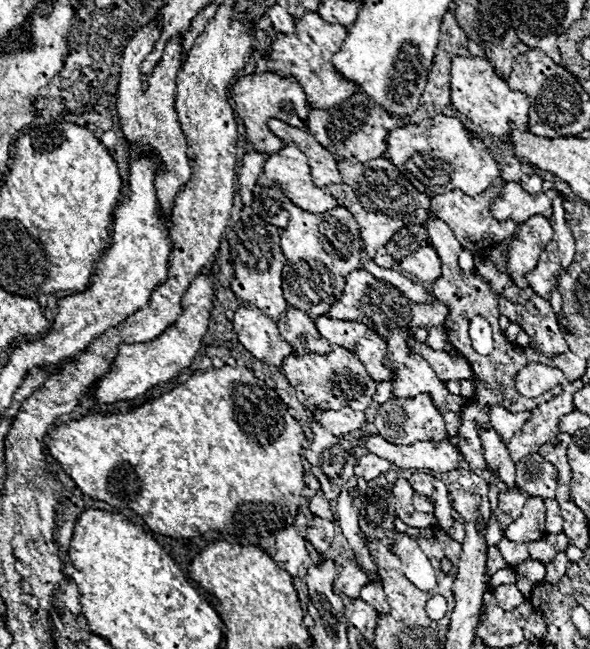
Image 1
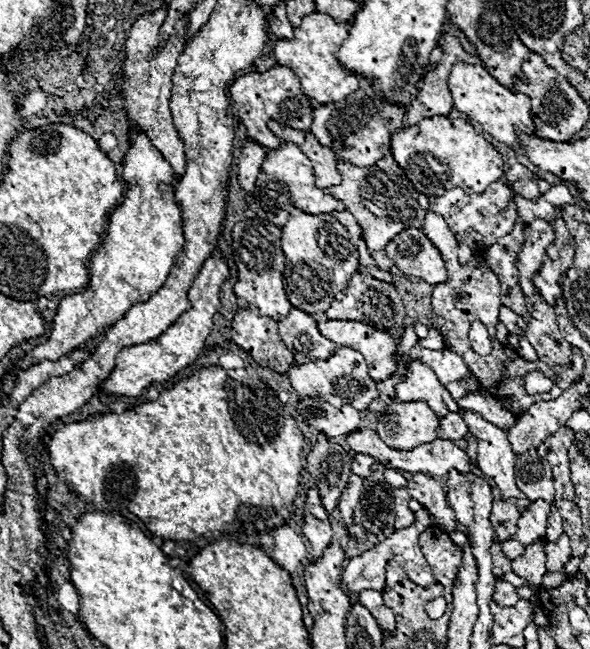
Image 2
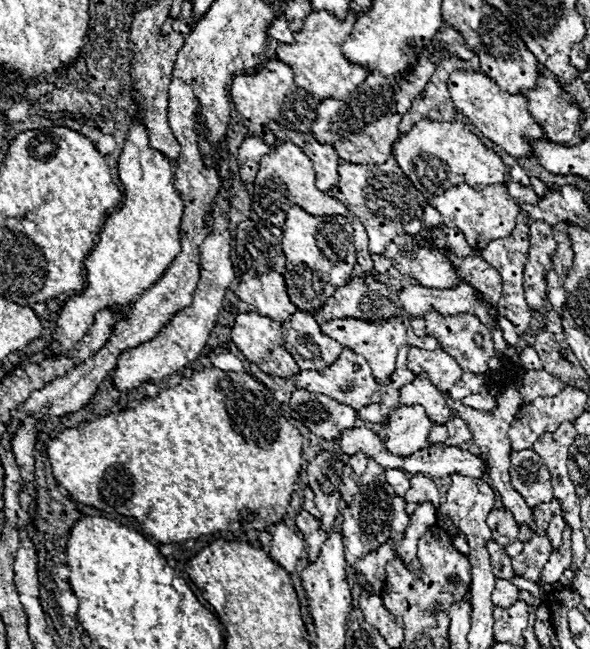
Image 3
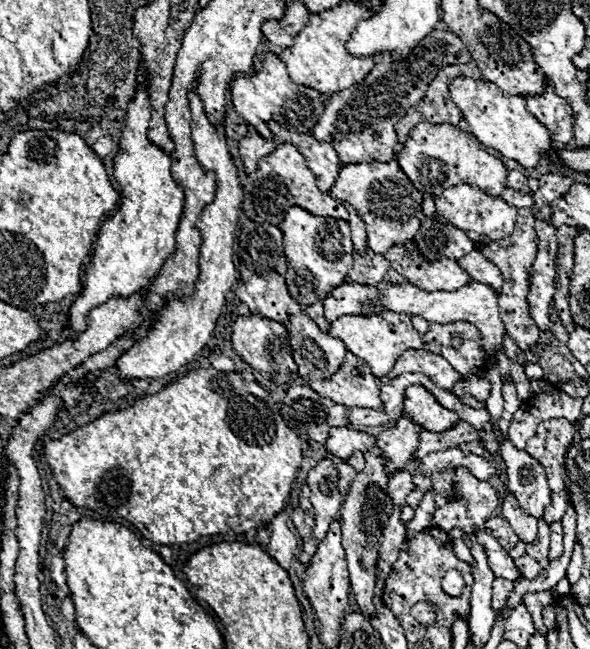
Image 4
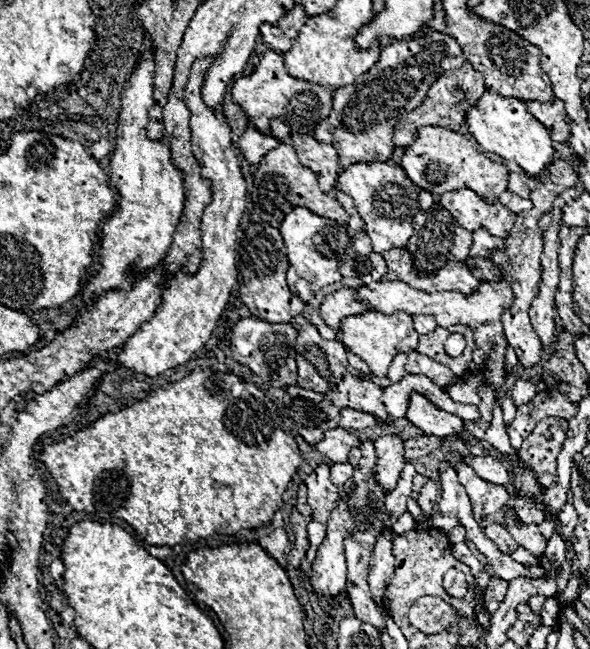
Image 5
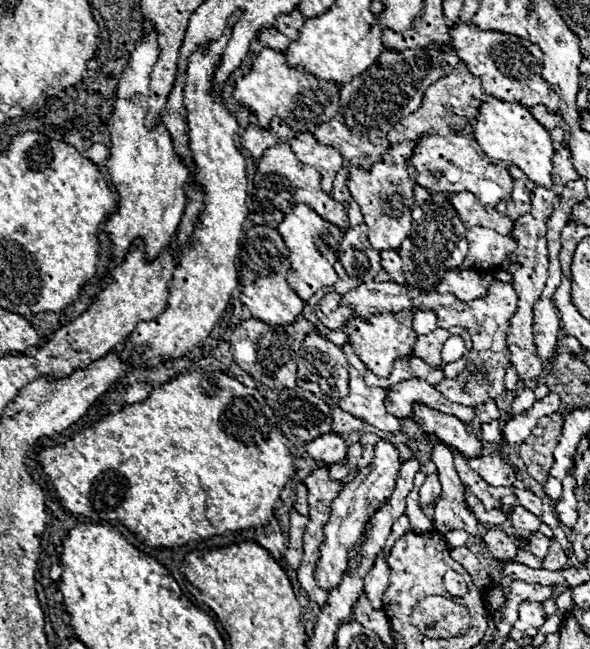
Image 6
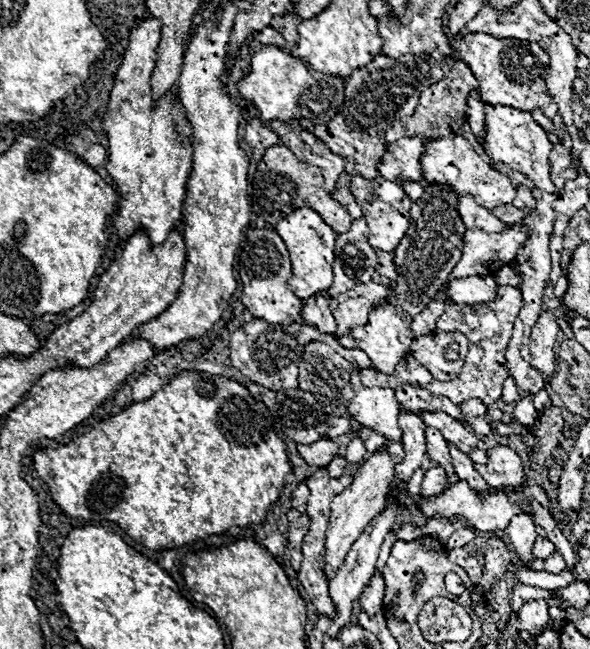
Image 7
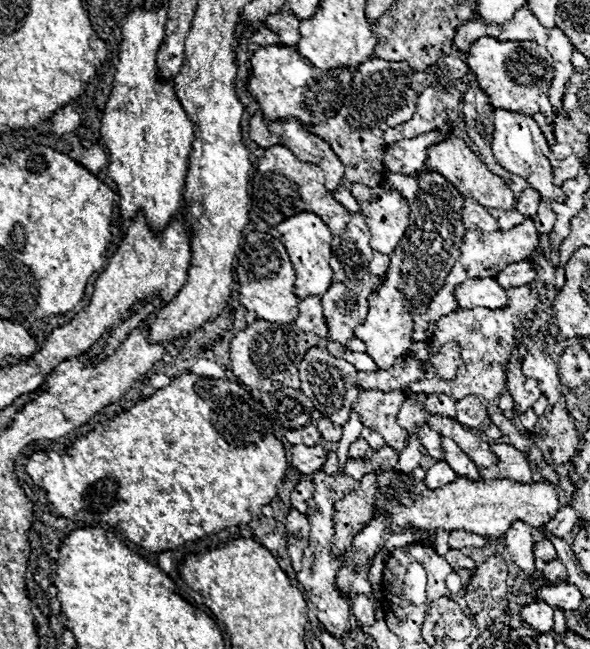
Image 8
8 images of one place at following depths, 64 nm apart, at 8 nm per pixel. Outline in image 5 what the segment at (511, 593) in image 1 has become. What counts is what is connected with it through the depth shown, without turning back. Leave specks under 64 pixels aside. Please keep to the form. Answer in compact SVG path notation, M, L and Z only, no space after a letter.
M492 578L492 582L490 582L490 586L486 588L486 610L490 612L490 614L494 614L496 610L498 610L498 606L500 606L500 602L504 600L504 596L506 596L506 590L508 590L508 582L506 580L498 580L498 578Z

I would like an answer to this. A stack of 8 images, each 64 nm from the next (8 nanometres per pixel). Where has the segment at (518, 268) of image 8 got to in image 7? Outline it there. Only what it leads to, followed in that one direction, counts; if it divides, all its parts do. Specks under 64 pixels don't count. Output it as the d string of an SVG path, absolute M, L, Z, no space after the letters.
M512 266L500 268L500 270L494 274L494 280L496 280L496 284L500 284L500 286L520 286L520 274L518 274Z

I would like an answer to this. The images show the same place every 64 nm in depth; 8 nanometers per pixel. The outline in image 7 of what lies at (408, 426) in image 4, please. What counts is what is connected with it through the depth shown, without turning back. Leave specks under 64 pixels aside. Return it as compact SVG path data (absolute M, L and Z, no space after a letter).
M380 448L358 468L354 476L354 484L346 488L342 494L338 494L330 504L332 516L330 516L330 528L326 532L326 576L328 578L334 578L336 570L346 558L346 552L350 550L354 540L364 532L366 524L370 524L370 520L386 508L386 492L392 480L394 480L394 462L386 454L386 450Z

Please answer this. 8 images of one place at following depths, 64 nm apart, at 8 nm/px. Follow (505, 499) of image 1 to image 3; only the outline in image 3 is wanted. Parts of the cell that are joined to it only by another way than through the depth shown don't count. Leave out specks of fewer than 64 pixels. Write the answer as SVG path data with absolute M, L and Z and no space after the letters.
M504 508L490 512L490 516L486 518L486 524L492 532L492 538L502 544L508 546L514 540L518 540L518 526L514 524L514 518L510 516L510 512L506 512Z

